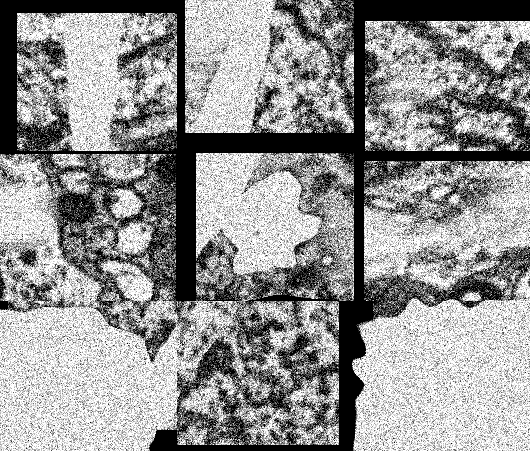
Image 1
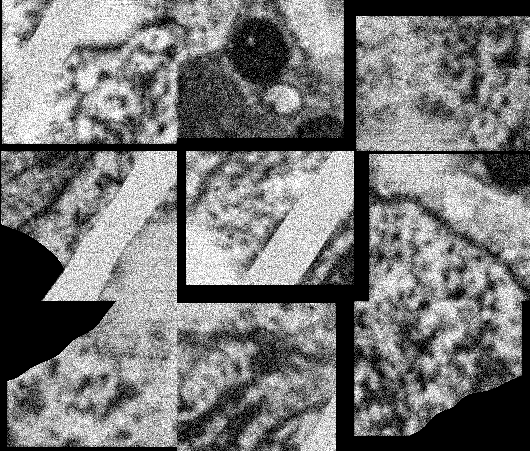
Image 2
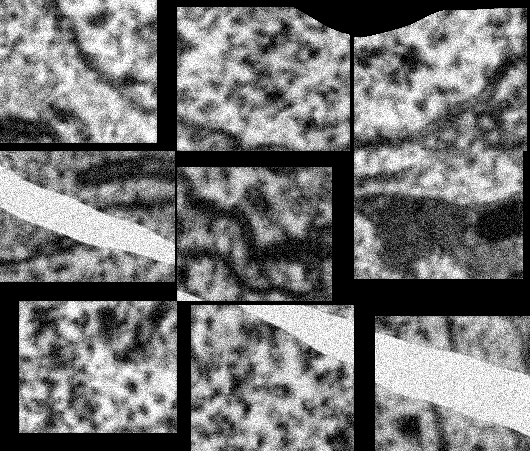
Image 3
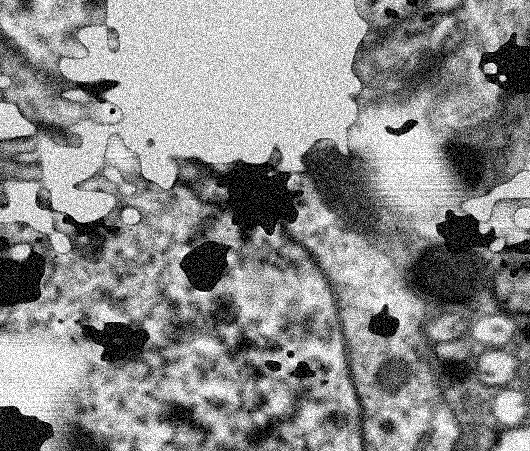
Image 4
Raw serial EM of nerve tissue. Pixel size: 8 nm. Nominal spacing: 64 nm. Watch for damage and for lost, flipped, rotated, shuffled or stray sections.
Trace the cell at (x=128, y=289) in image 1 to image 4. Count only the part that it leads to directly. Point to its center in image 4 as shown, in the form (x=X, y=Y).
(x=523, y=448)

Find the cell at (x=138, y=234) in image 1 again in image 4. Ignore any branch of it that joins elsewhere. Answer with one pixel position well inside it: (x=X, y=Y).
(x=511, y=407)

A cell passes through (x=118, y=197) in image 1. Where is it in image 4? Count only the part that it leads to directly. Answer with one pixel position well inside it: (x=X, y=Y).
(x=495, y=368)

